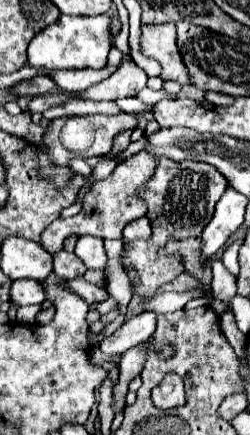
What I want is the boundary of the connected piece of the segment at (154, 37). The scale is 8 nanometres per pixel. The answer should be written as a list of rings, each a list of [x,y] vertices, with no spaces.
[[[175,24],[141,26],[141,52],[161,64],[161,80],[189,84],[189,74],[183,66],[177,42]]]

